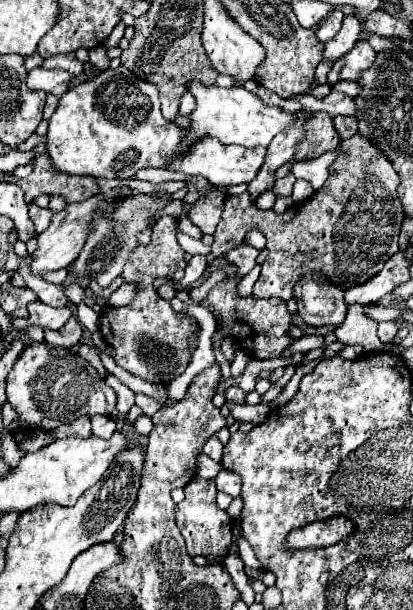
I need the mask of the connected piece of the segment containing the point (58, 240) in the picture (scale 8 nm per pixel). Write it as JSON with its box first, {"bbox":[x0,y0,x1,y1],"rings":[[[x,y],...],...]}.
{"bbox":[29,195,103,277],"rings":[[[103,195],[91,197],[87,201],[81,201],[81,203],[69,203],[63,211],[53,215],[51,225],[43,233],[39,233],[39,237],[37,237],[39,245],[37,245],[35,253],[31,255],[31,263],[29,263],[29,269],[33,275],[43,277],[45,273],[51,273],[55,269],[69,267],[69,263],[79,255],[79,251],[85,243],[85,235],[89,233],[89,219],[91,219],[93,211],[97,209],[97,203],[101,197]]]}

